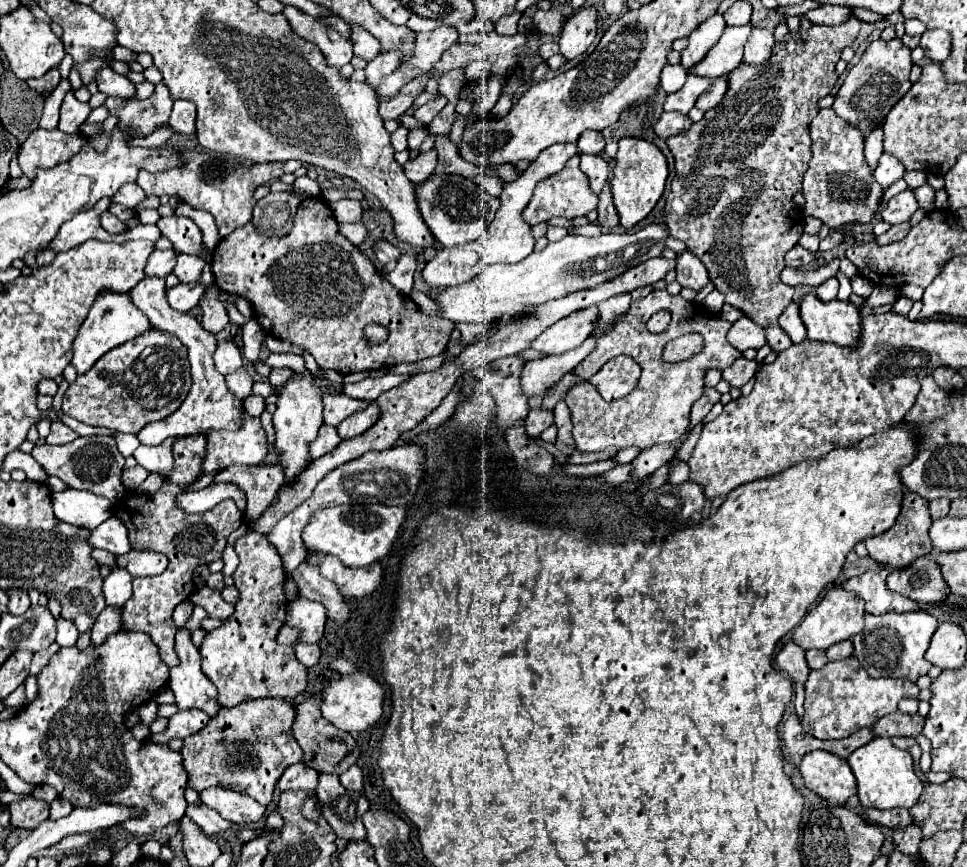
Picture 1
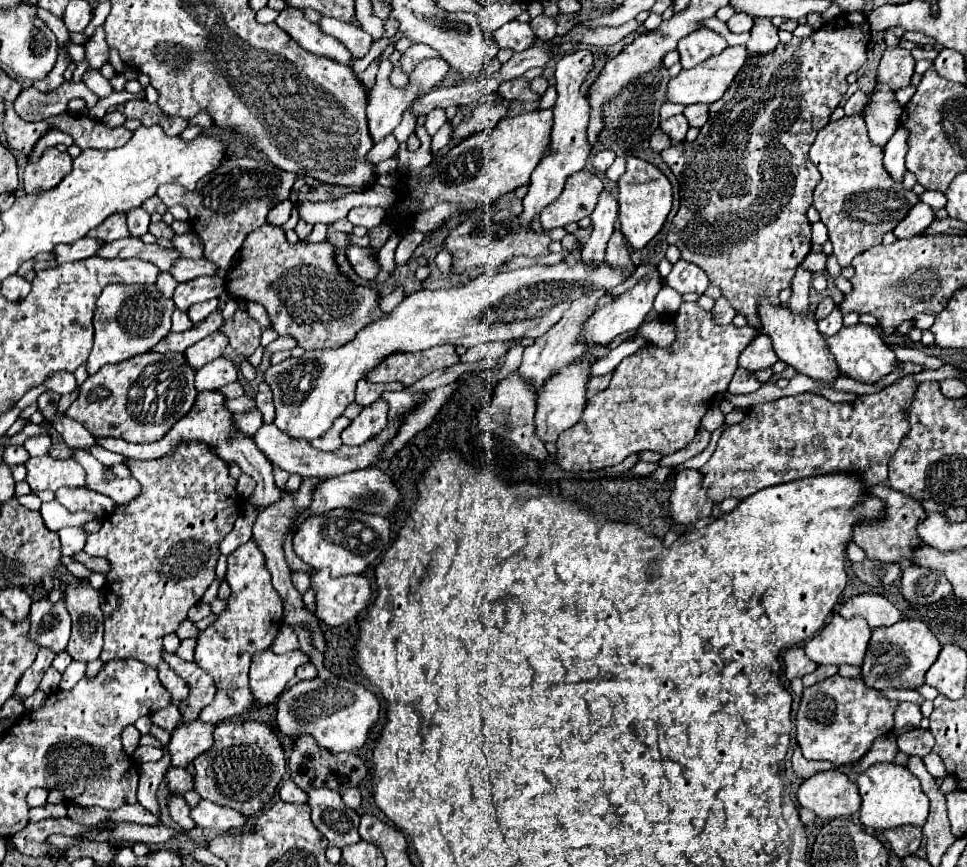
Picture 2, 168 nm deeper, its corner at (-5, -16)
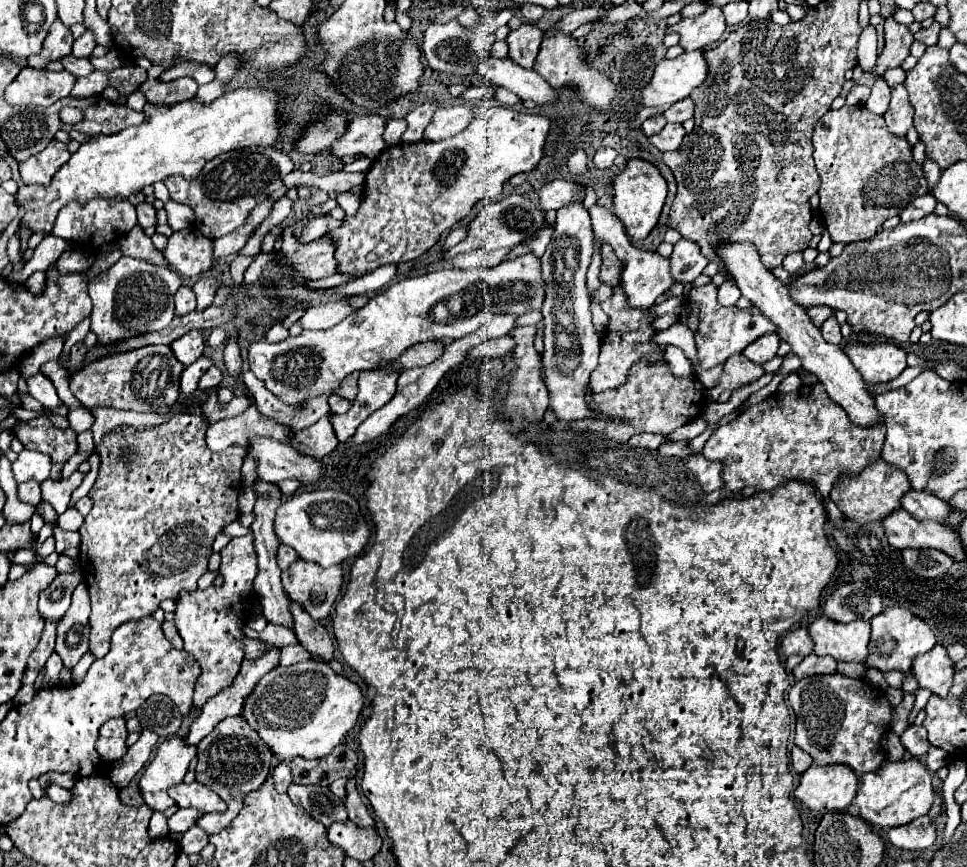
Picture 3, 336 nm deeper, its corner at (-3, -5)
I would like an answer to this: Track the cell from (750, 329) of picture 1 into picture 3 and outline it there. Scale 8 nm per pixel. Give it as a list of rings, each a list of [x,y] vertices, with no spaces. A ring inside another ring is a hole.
[[[766,333],[764,337],[758,337],[754,343],[750,343],[746,349],[744,349],[744,355],[754,361],[754,363],[766,363],[770,361],[776,351],[778,351],[778,345],[780,345],[780,339],[776,337],[776,333]]]

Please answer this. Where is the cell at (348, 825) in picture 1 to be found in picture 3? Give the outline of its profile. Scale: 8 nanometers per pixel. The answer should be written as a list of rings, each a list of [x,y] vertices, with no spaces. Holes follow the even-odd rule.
[[[290,785],[288,795],[292,803],[302,805],[316,821],[330,827],[332,823],[348,821],[346,805],[340,797],[336,797],[330,787],[320,785]]]

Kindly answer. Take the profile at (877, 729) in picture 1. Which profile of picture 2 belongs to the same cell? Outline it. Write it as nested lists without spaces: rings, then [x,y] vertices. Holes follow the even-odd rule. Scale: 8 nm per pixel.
[[[914,728],[914,730],[898,736],[898,748],[900,748],[900,752],[904,752],[906,756],[924,758],[926,754],[930,754],[932,746],[934,746],[934,736],[932,736],[930,730]]]

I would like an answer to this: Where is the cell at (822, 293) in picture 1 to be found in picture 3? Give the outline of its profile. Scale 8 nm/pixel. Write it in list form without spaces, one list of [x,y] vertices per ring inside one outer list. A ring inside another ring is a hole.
[[[834,315],[828,317],[828,321],[824,321],[824,325],[822,325],[820,331],[822,331],[822,337],[824,337],[828,343],[840,345],[840,341],[842,341],[842,333],[840,333],[840,325],[838,325],[838,321],[836,321]]]

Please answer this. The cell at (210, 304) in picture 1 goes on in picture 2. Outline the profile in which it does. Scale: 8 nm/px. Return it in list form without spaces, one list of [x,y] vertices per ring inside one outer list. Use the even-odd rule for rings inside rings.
[[[214,332],[210,336],[206,336],[204,340],[196,342],[194,346],[186,348],[186,352],[184,352],[186,354],[186,362],[190,364],[190,368],[198,370],[204,364],[220,358],[220,354],[222,354],[222,350],[226,346],[228,346],[228,338],[224,334],[220,334],[220,332]]]

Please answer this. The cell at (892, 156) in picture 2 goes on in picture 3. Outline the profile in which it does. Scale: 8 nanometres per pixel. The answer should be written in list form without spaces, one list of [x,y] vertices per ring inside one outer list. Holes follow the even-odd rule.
[[[904,85],[894,87],[888,113],[884,113],[888,131],[898,137],[904,137],[908,133],[908,129],[912,127],[912,117],[914,117],[914,109],[908,101],[908,91],[904,89]]]

